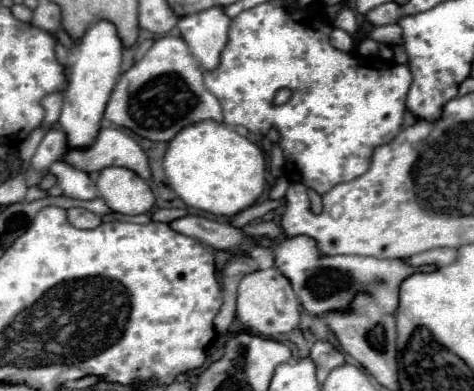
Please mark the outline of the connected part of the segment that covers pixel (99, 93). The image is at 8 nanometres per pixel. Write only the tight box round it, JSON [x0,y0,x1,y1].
[59,19,123,147]

